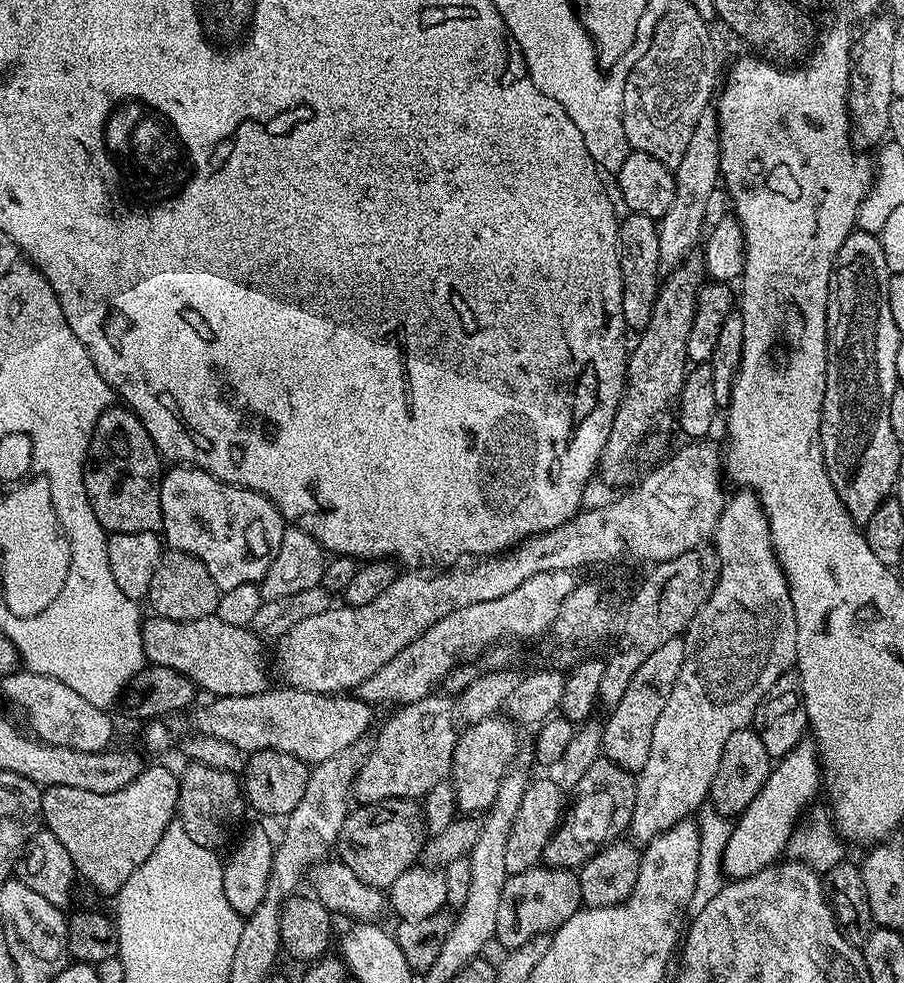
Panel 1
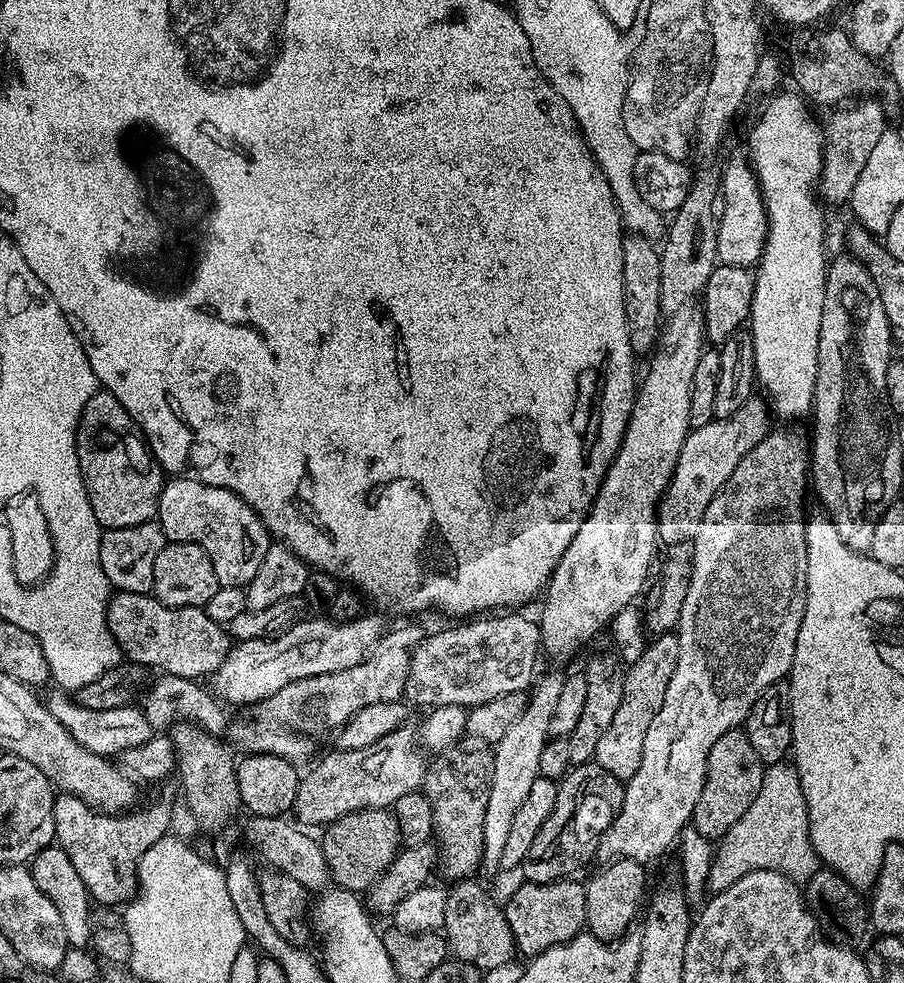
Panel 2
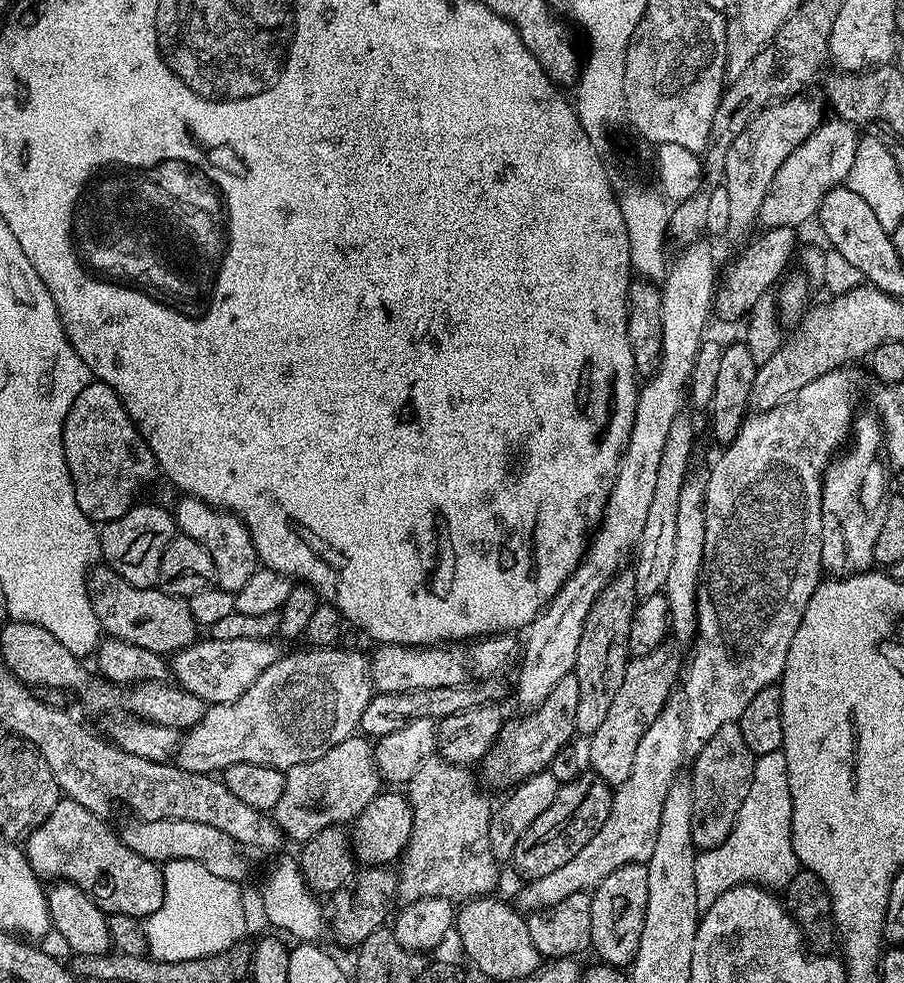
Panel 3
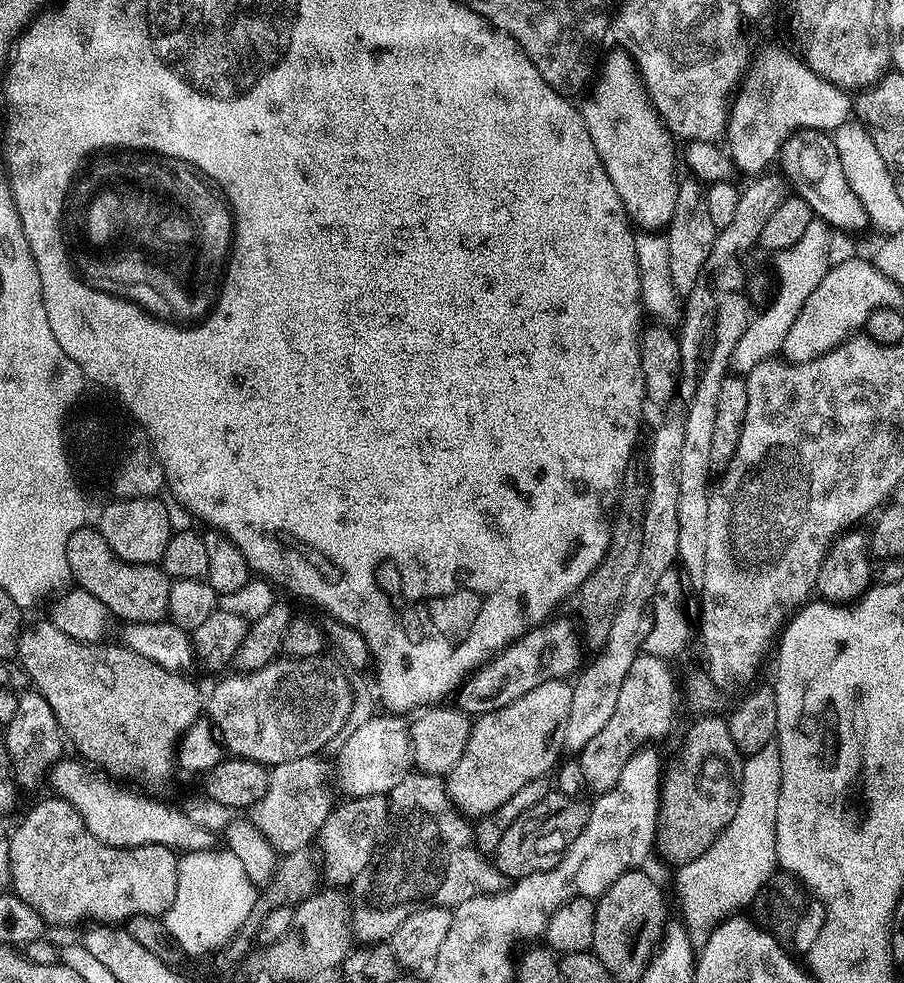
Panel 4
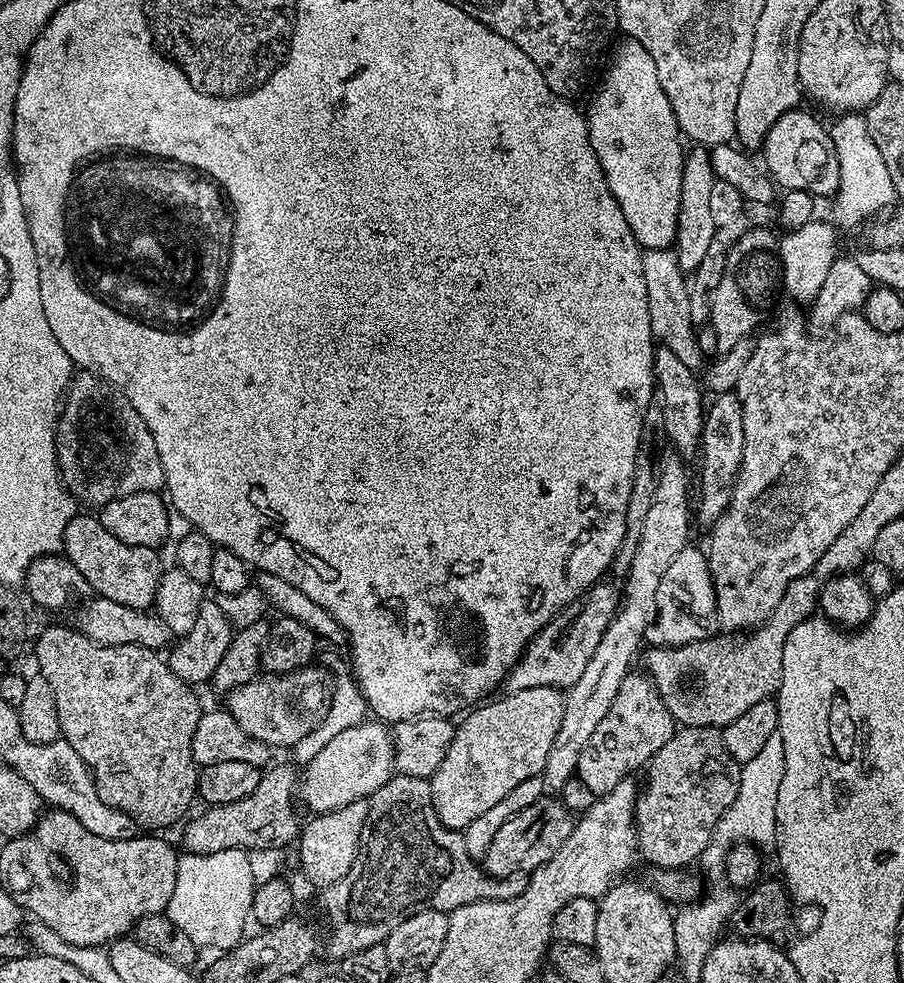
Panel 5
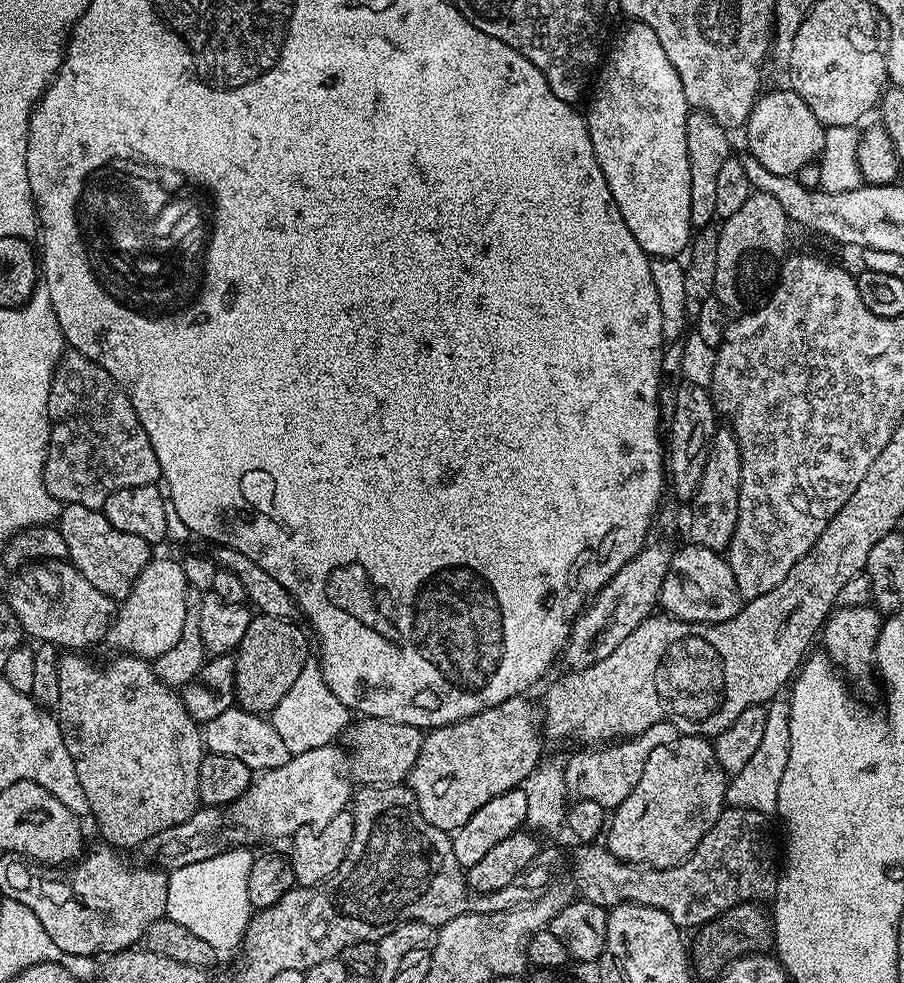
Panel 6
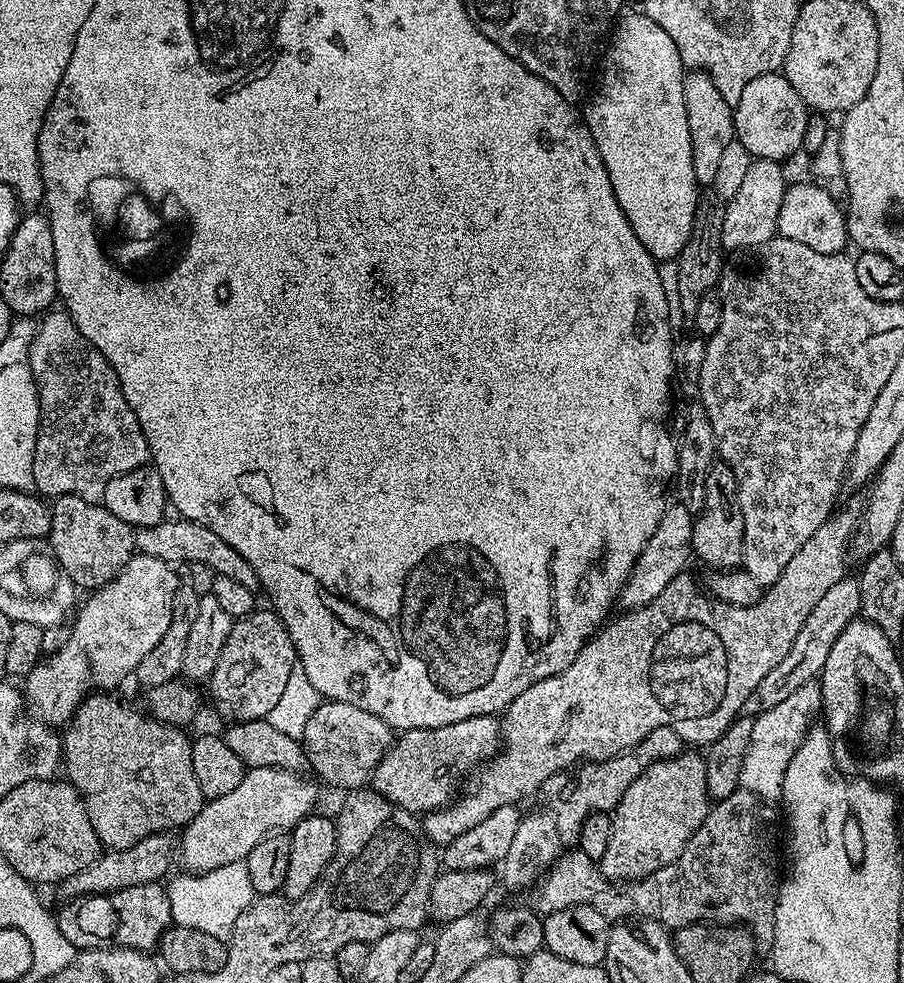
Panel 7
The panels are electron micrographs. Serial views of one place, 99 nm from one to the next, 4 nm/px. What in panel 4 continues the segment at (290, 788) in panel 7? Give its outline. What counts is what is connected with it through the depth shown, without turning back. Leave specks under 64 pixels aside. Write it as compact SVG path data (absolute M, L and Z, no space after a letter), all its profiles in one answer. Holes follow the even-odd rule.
M373 714L361 719L357 728L348 736L348 757L344 760L344 784L349 797L391 793L402 778L413 771L412 734L405 717L400 714Z

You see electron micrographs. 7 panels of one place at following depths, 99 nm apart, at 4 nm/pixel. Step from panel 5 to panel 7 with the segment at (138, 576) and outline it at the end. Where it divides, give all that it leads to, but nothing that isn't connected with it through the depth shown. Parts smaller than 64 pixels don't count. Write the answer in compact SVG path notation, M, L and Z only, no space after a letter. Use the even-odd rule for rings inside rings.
M57 496L50 511L52 513L50 541L52 540L53 552L51 555L61 570L76 583L77 589L95 590L101 588L103 584L110 583L137 551L136 532L132 525L124 524L118 518L114 518L114 514L110 514L110 510L106 510L103 503L83 500L77 496Z

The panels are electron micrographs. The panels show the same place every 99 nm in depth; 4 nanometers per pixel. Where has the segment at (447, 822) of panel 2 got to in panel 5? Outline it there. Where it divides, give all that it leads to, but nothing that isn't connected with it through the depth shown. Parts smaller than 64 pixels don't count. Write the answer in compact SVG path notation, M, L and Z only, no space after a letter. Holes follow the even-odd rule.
M393 775L391 780L386 781L377 792L372 793L368 803L368 823L366 832L366 851L362 856L362 864L364 860L364 869L357 878L357 873L351 871L337 884L330 885L323 889L324 896L324 912L328 915L328 932L332 937L328 940L328 952L336 959L336 962L343 961L349 952L357 952L363 948L369 948L375 944L383 944L387 940L388 935L394 930L394 926L398 926L402 922L406 922L406 918L410 918L414 914L418 914L422 910L438 910L439 912L453 912L455 908L461 908L467 904L474 902L482 902L483 900L513 900L518 898L518 894L522 894L528 885L528 876L517 876L515 878L493 878L487 875L477 861L470 858L470 854L466 854L466 844L463 835L457 829L448 828L440 823L440 819L436 816L436 811L432 805L432 786L425 778L414 778L413 776Z

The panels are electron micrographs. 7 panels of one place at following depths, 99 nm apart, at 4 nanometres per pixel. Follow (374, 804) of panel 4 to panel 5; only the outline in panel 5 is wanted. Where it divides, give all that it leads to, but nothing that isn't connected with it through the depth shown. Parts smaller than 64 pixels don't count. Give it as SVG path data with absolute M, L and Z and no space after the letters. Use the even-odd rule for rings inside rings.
M365 799L340 807L336 811L319 813L313 815L308 824L307 822L301 827L300 835L296 840L298 846L298 862L303 876L318 890L328 888L330 885L337 884L355 867L354 862L358 860L364 835L368 823L368 803Z

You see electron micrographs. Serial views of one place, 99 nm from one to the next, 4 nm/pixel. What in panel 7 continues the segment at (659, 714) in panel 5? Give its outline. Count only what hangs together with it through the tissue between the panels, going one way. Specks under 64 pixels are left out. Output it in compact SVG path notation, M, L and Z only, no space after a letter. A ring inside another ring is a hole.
M659 728L646 734L646 738L642 738L640 744L634 745L621 756L609 760L584 762L571 770L555 772L544 784L542 797L544 796L545 802L548 803L545 804L547 811L552 813L561 837L579 837L582 824L590 814L611 813L626 794L626 790L630 790L630 782L634 782L634 778L638 778L647 768L654 766L654 762L677 756L681 751L682 741L679 734L672 728Z

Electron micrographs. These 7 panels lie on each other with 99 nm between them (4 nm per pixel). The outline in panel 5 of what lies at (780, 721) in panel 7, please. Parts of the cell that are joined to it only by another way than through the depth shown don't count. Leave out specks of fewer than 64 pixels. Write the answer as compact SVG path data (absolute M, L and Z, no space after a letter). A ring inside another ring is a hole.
M776 731L762 746L762 750L750 762L743 764L738 782L738 794L734 802L722 814L712 835L712 841L700 855L699 867L704 867L710 875L721 875L728 859L728 853L738 844L768 846L776 843L776 815L778 814L778 789L782 787L782 774L786 774L786 750L782 750L782 734Z

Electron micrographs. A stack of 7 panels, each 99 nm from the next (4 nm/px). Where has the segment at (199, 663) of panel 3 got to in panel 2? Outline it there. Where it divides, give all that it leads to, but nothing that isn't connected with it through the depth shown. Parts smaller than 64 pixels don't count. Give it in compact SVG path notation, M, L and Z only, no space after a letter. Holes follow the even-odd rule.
M361 614L355 620L347 620L341 624L331 618L302 618L297 624L276 636L233 643L220 669L210 677L211 691L225 705L253 706L276 694L284 686L298 682L299 679L314 678L315 675L331 674L334 671L358 666L386 633L385 617L375 615Z

